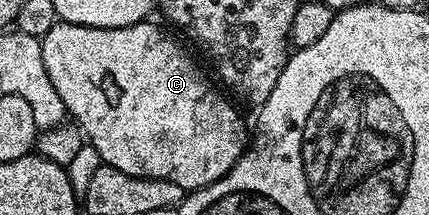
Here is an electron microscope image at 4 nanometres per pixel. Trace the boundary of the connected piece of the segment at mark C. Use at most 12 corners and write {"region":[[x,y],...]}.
{"region":[[152,20],[40,39],[103,165],[191,192],[250,130]]}

